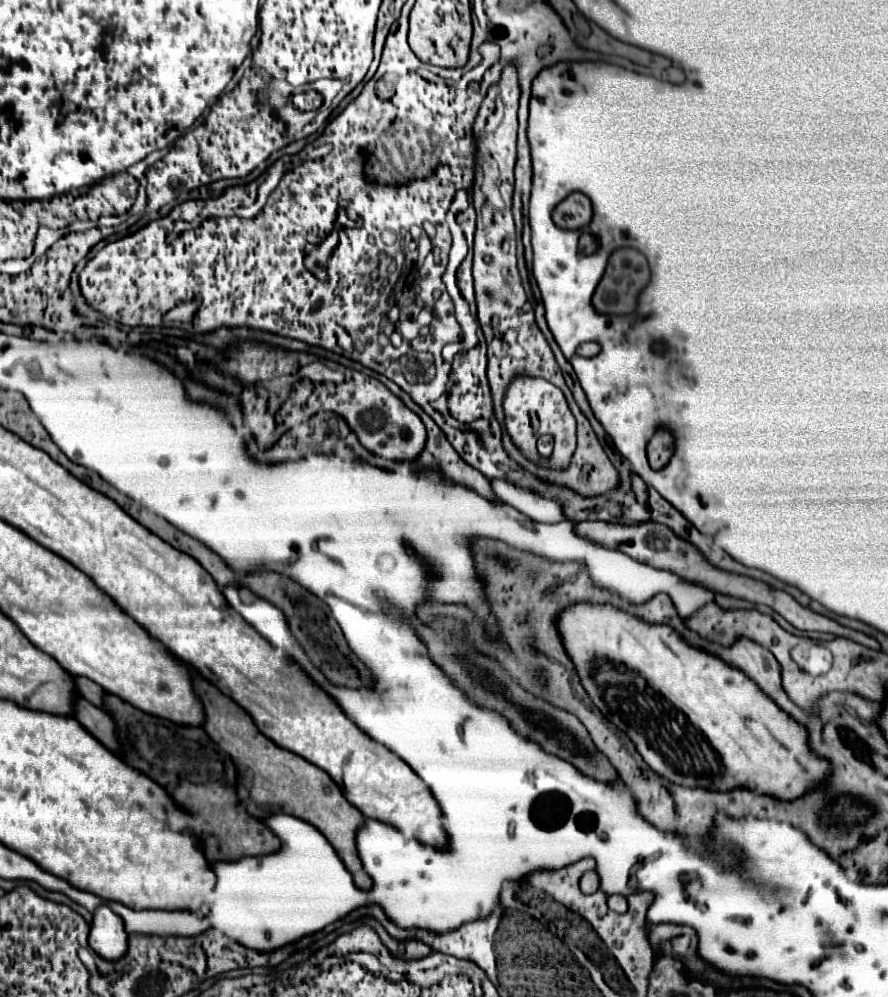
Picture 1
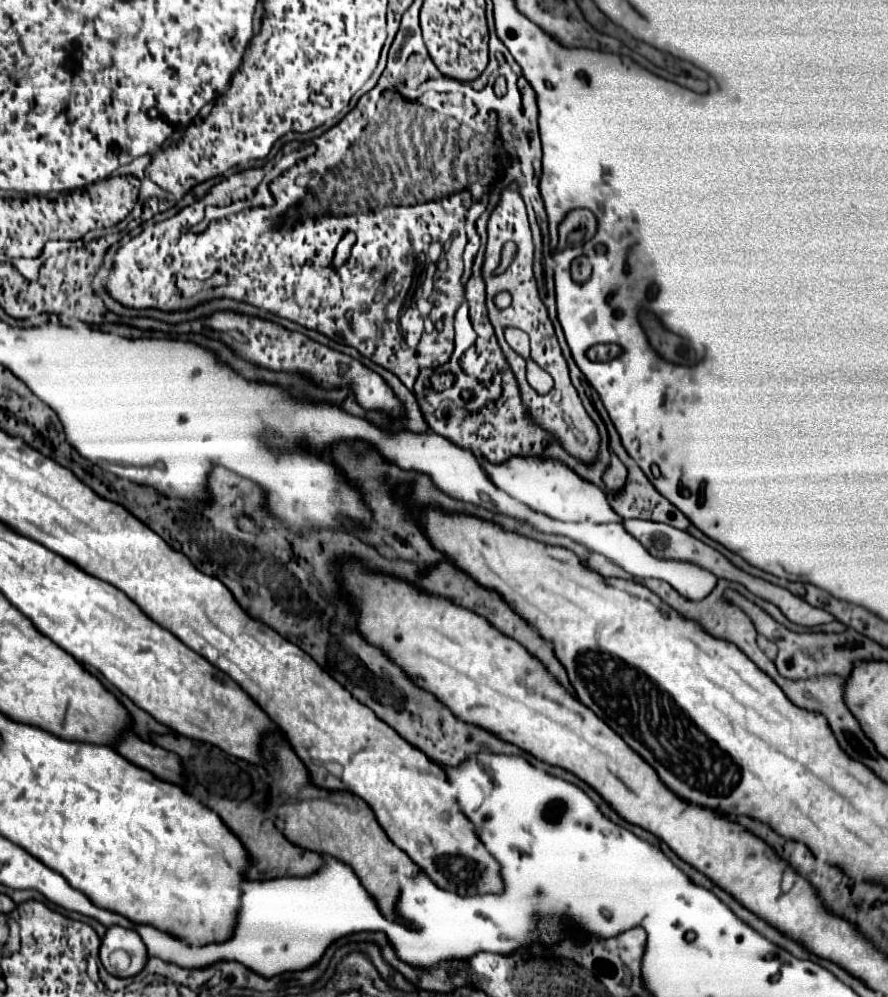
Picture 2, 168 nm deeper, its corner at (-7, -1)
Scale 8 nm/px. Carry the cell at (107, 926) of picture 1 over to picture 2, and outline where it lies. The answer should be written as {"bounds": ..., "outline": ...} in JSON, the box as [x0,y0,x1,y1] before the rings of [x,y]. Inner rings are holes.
{"bounds":[101,925,147,977],"outline":[[[117,925],[109,927],[103,941],[101,941],[101,963],[115,977],[133,977],[133,975],[137,975],[147,963],[147,951],[145,951],[145,945],[141,943],[141,937],[133,931],[127,931],[127,929],[117,927]],[[117,949],[127,951],[129,957],[131,957],[131,965],[129,965],[127,971],[117,971],[109,963],[109,955]]]}

